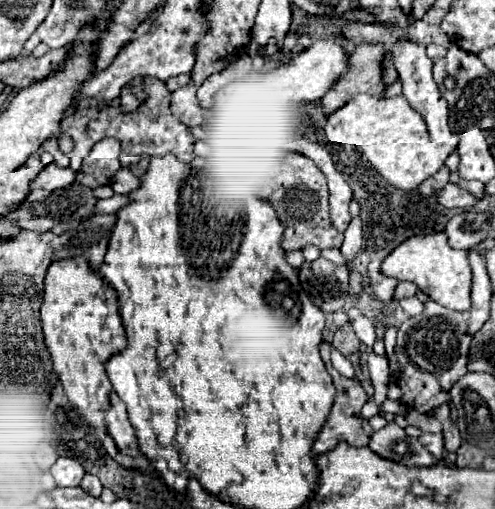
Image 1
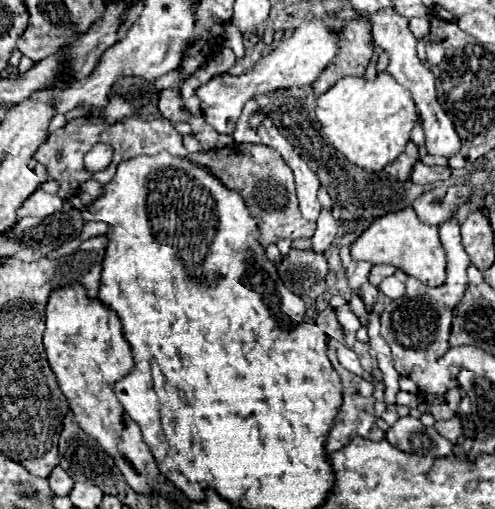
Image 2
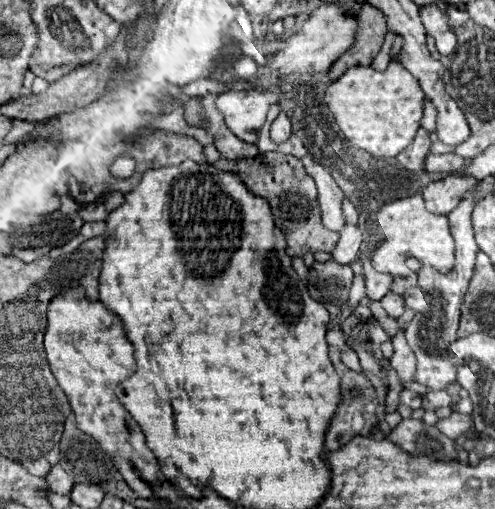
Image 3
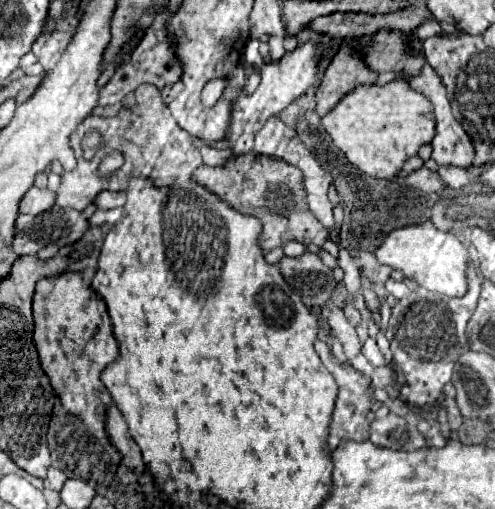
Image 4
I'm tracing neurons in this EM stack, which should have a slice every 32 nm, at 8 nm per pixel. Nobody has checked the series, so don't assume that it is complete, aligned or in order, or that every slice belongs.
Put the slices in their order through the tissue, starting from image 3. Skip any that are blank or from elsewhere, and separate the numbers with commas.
3, 2, 1, 4

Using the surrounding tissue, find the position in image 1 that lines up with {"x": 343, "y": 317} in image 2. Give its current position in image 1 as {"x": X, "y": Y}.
{"x": 361, "y": 331}

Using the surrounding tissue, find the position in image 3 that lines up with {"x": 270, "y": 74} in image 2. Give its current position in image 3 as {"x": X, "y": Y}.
{"x": 280, "y": 63}

